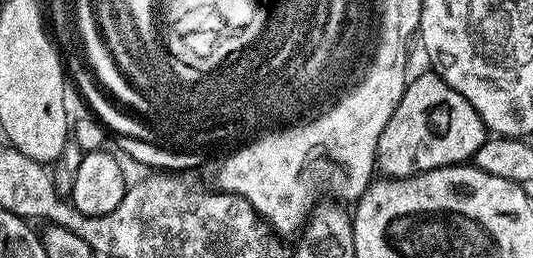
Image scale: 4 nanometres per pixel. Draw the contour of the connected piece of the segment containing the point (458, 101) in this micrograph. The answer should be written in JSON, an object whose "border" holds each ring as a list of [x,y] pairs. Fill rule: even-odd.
{"border":[[[428,72],[406,85],[402,99],[378,138],[376,169],[386,179],[398,180],[407,172],[438,170],[468,163],[484,144],[487,131],[471,104],[438,74]]]}

